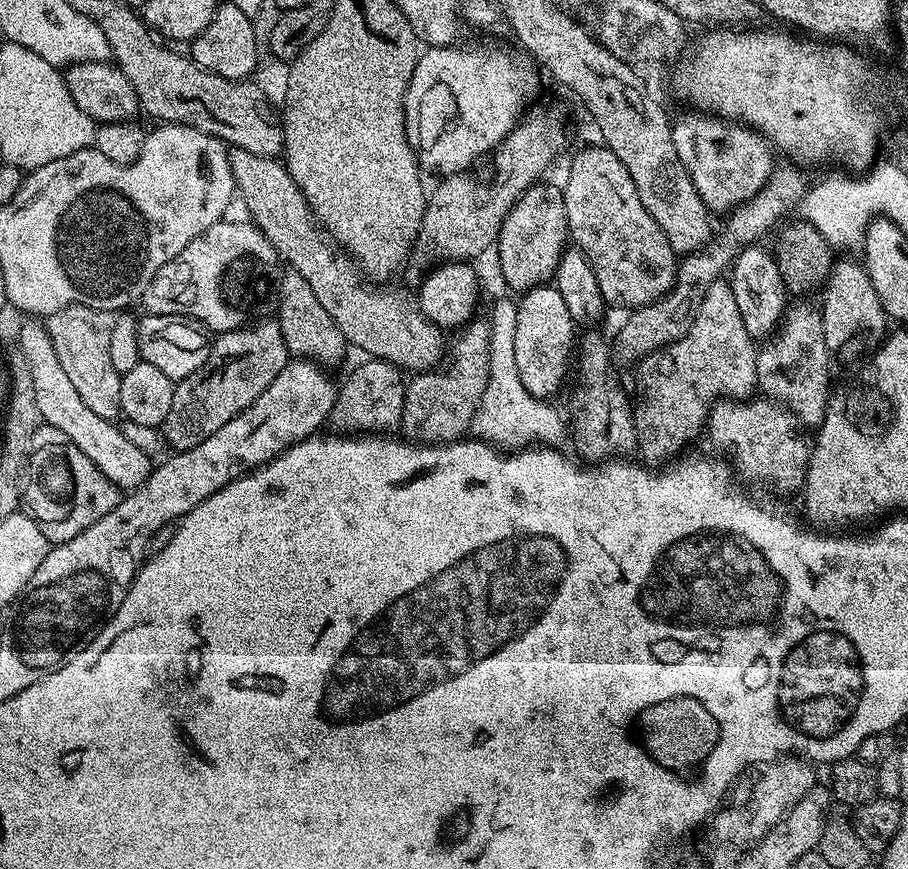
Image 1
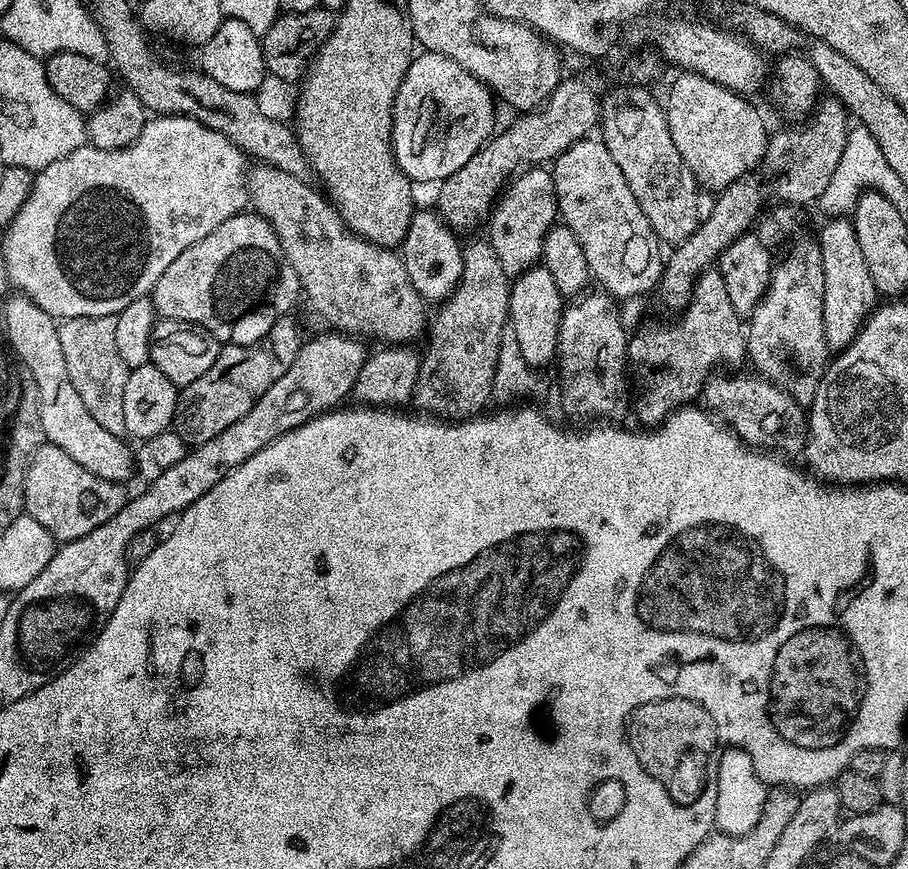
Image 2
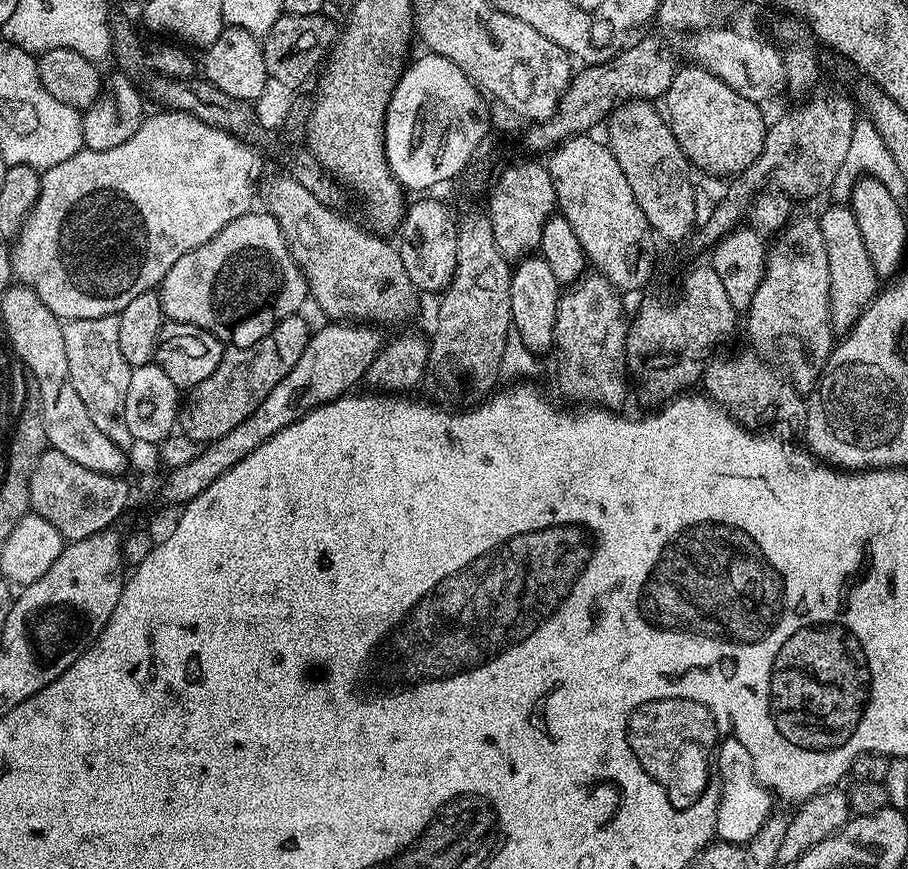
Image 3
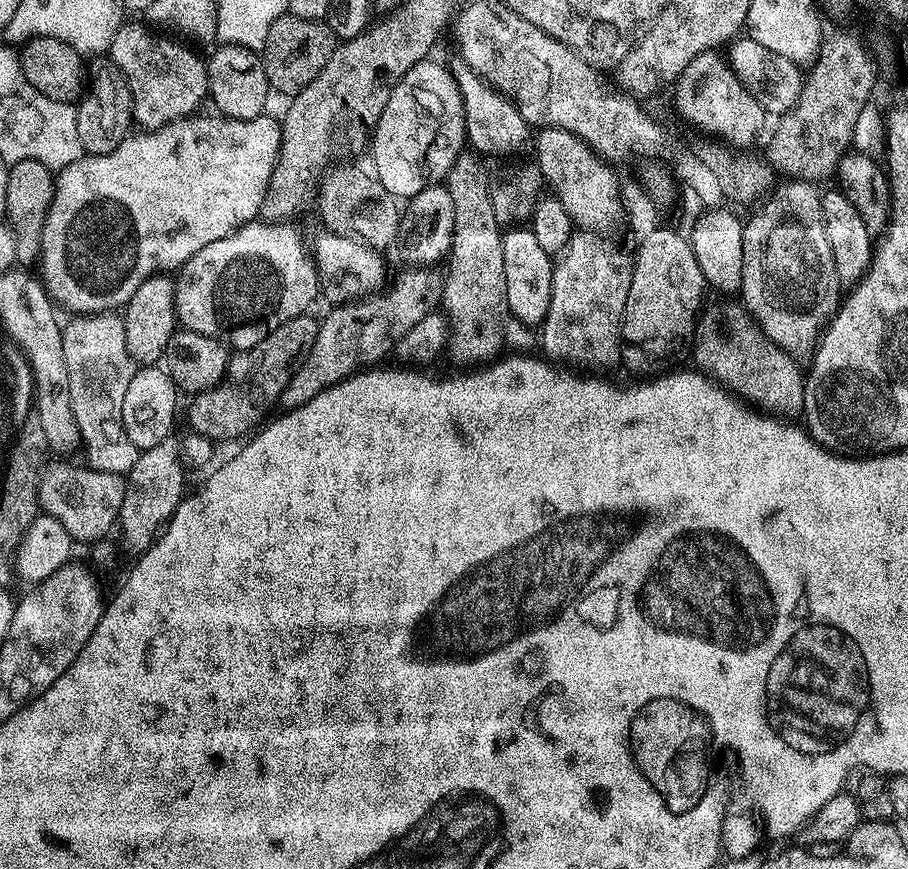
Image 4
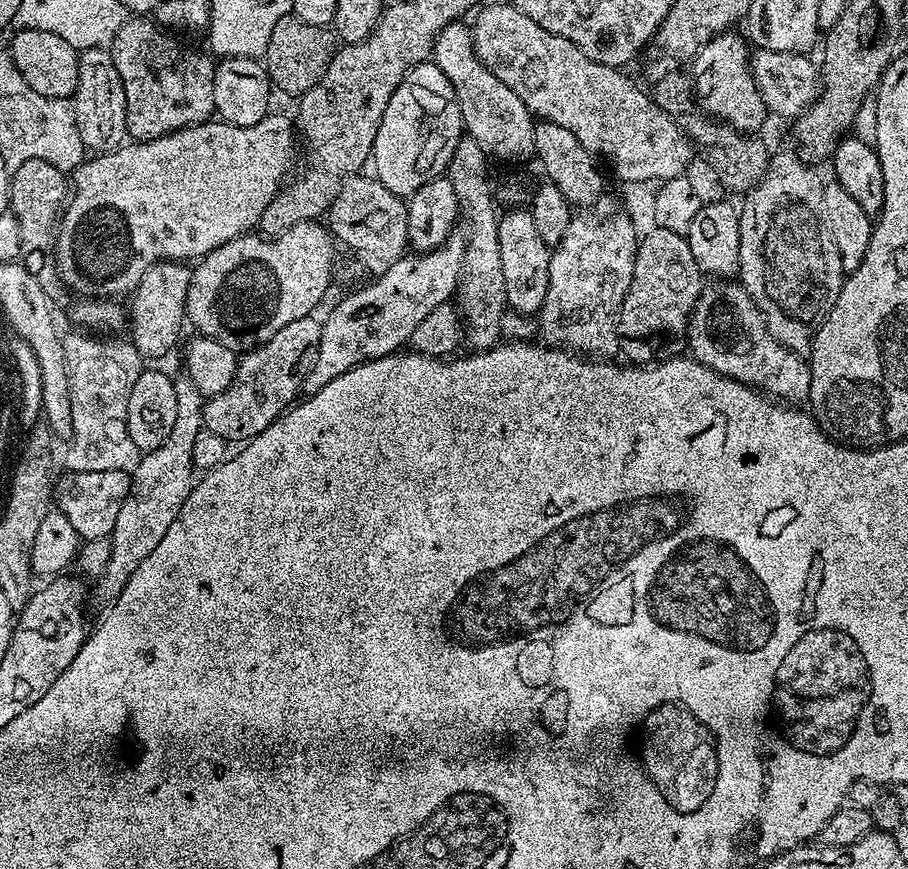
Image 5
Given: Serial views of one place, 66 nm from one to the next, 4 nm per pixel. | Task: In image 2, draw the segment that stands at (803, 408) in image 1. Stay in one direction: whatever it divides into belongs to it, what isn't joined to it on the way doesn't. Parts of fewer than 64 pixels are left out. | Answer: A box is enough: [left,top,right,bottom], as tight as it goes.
[746,239,830,406]

